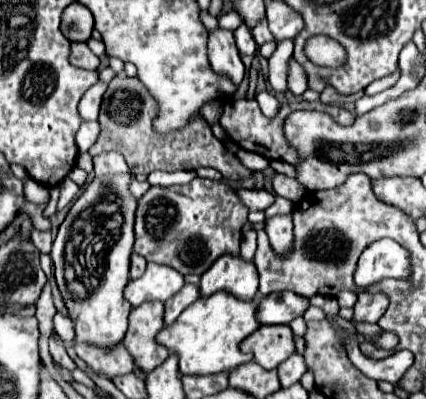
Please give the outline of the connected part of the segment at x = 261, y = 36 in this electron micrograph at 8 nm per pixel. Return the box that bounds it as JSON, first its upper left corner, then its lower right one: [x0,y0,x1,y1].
[252,21,272,47]

